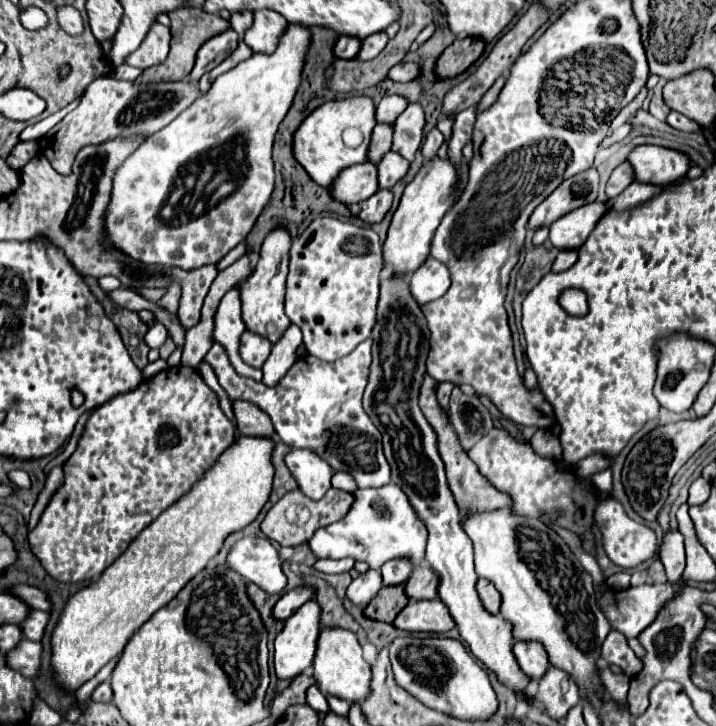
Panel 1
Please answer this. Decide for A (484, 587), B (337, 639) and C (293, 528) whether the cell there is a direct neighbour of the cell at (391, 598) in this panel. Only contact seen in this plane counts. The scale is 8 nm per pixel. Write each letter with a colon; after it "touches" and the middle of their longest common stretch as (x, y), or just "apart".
A: apart
B: apart
C: apart

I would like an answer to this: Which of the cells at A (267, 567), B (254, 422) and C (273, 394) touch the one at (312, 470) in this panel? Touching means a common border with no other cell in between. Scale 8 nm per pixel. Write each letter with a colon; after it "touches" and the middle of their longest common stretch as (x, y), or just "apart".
A: apart
B: apart
C: touches (318, 454)

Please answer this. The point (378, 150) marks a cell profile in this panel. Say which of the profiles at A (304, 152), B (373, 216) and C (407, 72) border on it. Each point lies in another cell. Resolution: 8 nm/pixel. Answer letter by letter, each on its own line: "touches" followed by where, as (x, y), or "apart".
A: touches (369, 142)
B: apart
C: apart

